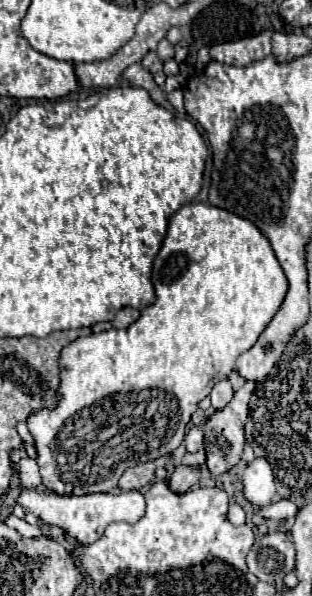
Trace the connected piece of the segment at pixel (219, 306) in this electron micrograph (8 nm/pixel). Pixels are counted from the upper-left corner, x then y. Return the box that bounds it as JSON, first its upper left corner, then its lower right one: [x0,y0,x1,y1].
[27,202,287,496]

